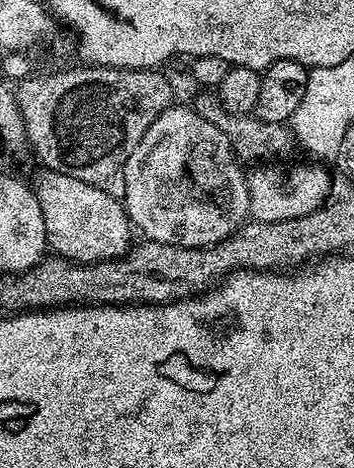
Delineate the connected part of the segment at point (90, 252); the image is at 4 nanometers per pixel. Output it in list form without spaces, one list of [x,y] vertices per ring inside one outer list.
[[[43,170],[36,182],[36,194],[40,201],[40,213],[44,213],[44,229],[49,250],[55,256],[71,259],[74,263],[103,263],[105,259],[116,259],[126,254],[132,246],[130,231],[132,224],[126,216],[125,206],[104,189],[88,185],[76,177],[68,177],[59,171]]]

